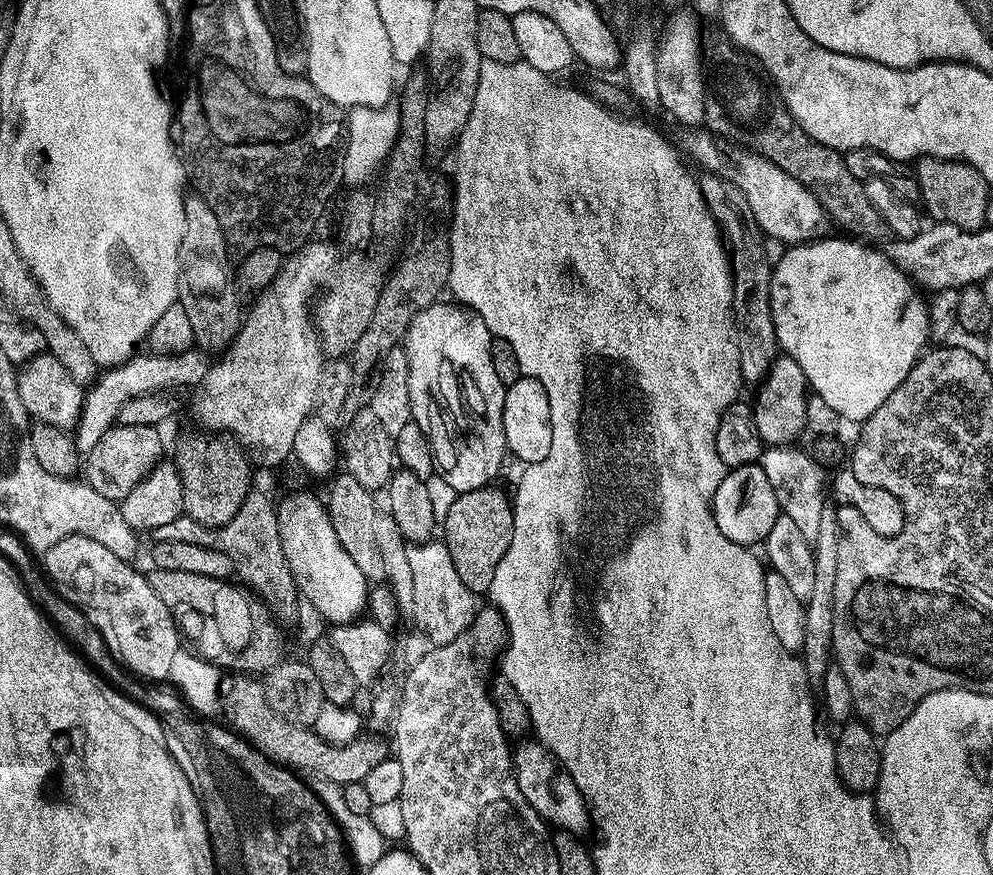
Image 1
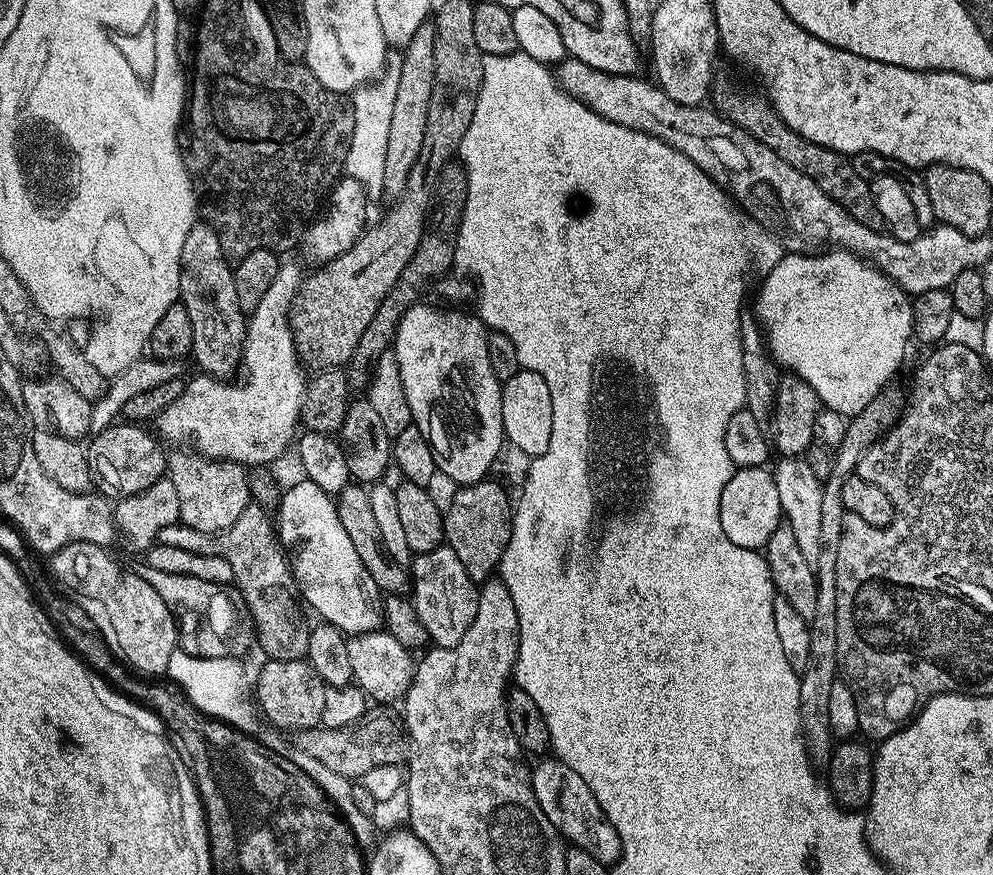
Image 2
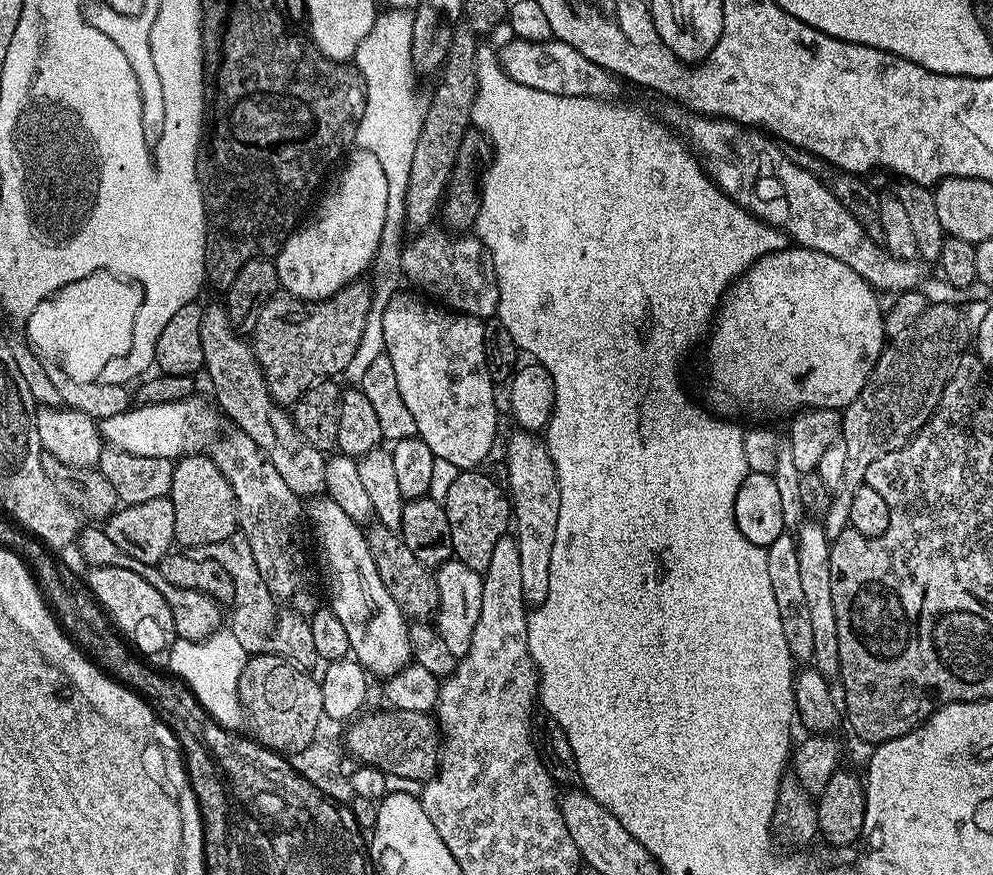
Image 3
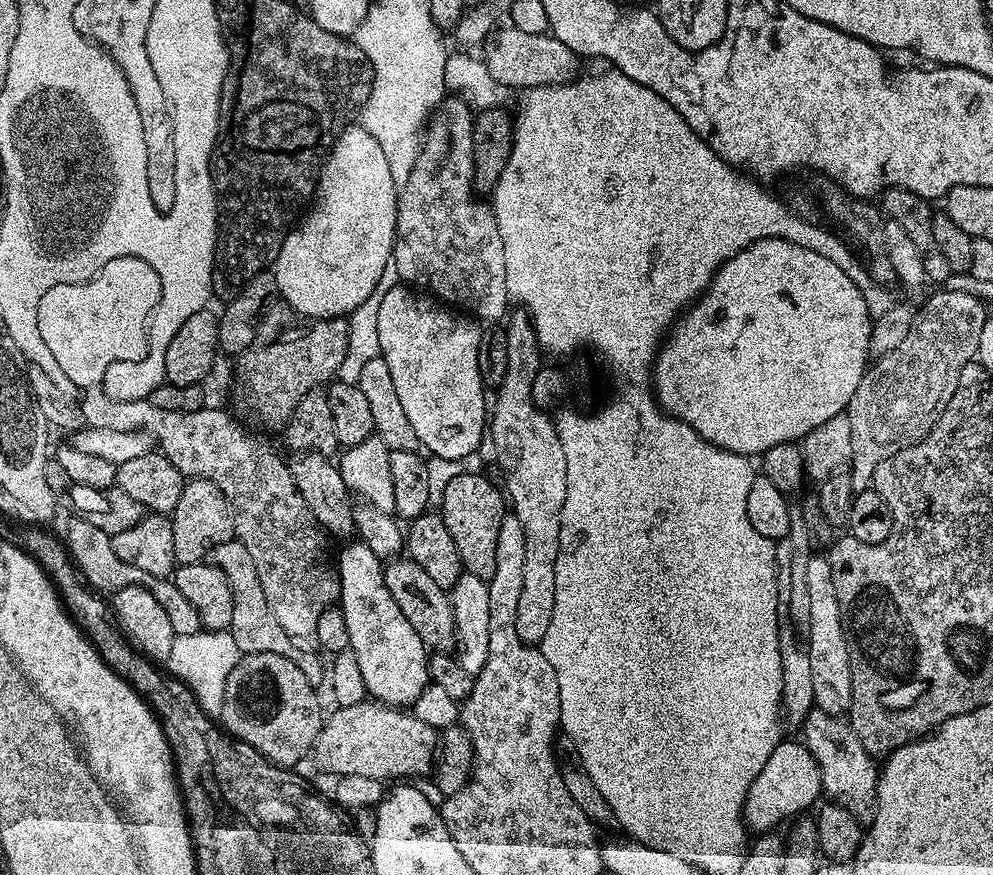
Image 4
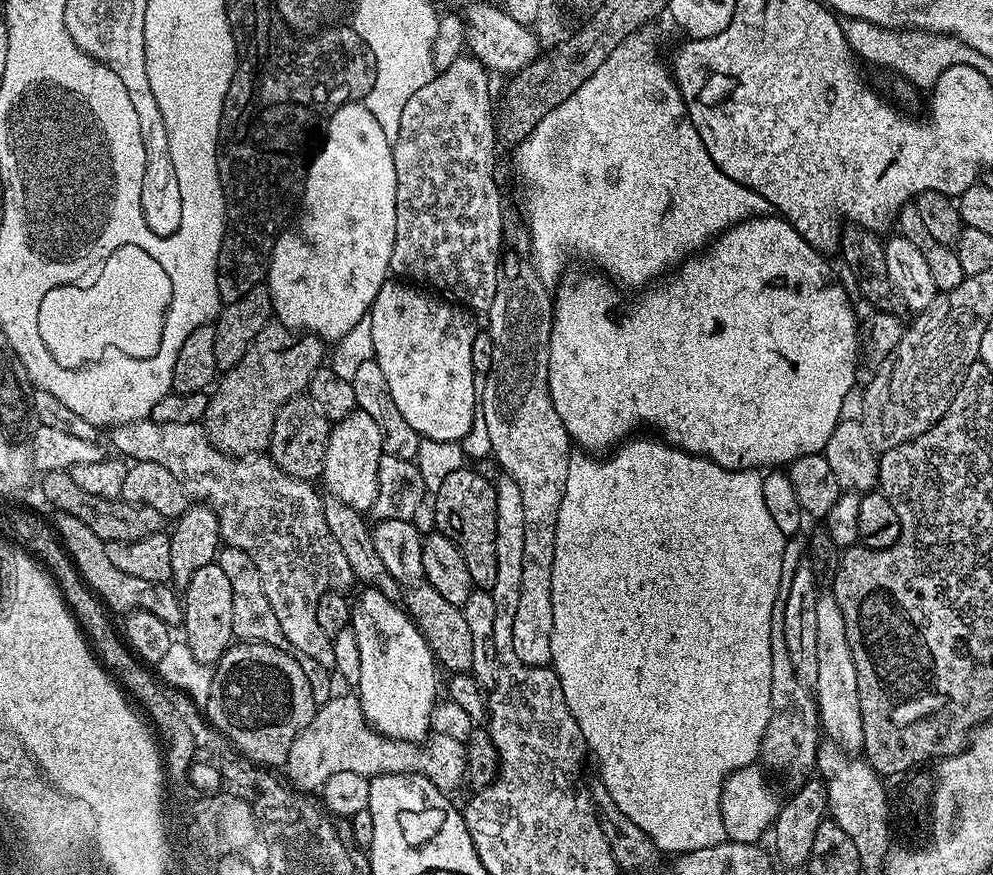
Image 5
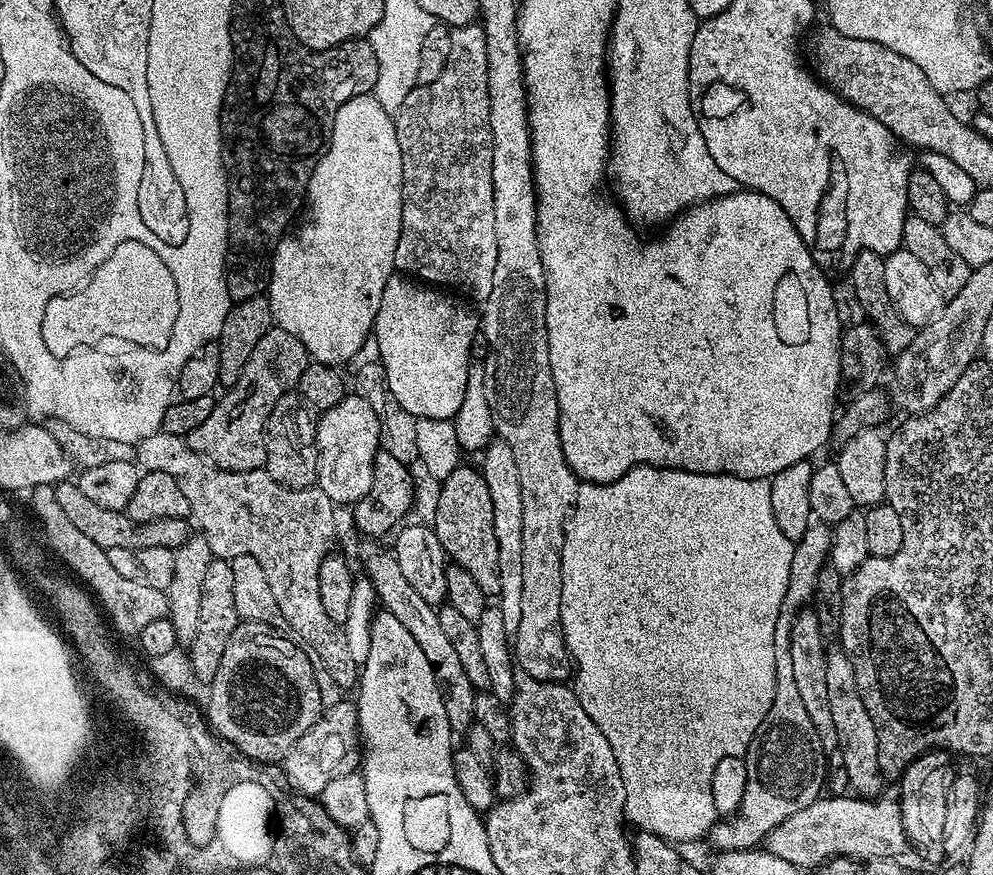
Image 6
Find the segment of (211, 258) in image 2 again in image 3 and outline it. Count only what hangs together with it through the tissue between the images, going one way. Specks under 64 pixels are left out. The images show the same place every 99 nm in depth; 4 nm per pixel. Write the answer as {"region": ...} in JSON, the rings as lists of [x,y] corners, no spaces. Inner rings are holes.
{"region":[[[216,304],[207,305],[202,314],[202,354],[204,355],[203,371],[208,372],[208,380],[212,383],[212,388],[216,391],[215,403],[219,411],[225,416],[228,415],[233,420],[235,427],[239,431],[245,432],[263,450],[264,456],[278,470],[282,482],[294,490],[294,494],[301,498],[315,498],[325,491],[326,464],[325,453],[319,452],[296,428],[291,415],[281,405],[276,403],[276,399],[268,393],[268,387],[264,381],[264,375],[260,369],[260,364],[256,361],[256,355],[252,352],[252,345],[247,339],[244,340],[239,331],[232,327],[228,317],[227,307]]]}

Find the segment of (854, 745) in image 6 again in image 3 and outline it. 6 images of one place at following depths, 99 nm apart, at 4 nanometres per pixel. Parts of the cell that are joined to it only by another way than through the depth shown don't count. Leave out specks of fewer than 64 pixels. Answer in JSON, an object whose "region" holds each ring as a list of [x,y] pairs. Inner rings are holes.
{"region":[[[816,518],[805,519],[804,523],[795,529],[796,545],[798,546],[798,575],[806,593],[806,603],[810,609],[810,623],[814,629],[814,650],[811,663],[823,676],[839,677],[840,655],[838,654],[838,618],[834,618],[834,594],[830,590],[830,550],[832,545],[826,536],[823,523]]]}

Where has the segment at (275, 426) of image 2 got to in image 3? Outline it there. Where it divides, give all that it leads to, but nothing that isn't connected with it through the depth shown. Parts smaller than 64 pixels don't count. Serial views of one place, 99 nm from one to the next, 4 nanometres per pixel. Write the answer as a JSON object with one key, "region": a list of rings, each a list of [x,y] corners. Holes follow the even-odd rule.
{"region":[[[198,396],[178,402],[144,404],[99,421],[100,435],[109,447],[143,457],[171,460],[205,451],[219,435],[217,409]],[[210,404],[210,405],[209,405]],[[206,447],[206,448],[205,448]]]}

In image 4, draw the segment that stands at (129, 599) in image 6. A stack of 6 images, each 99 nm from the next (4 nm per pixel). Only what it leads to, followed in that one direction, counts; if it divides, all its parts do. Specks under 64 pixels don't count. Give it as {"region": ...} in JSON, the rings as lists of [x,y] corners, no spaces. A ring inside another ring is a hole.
{"region":[[[71,515],[59,517],[61,520],[58,535],[63,540],[64,547],[67,548],[72,559],[76,561],[76,567],[79,568],[81,576],[97,593],[111,594],[126,586],[142,586],[146,590],[150,590],[150,594],[154,594],[154,598],[158,598],[162,610],[166,610],[178,636],[198,634],[202,631],[198,610],[194,610],[194,606],[190,606],[189,600],[183,596],[182,590],[178,590],[175,579],[146,574],[146,570],[138,570],[138,566],[130,566],[130,562],[122,562],[122,558],[118,558],[118,554],[114,554],[112,537],[108,533],[98,530],[98,526],[94,526],[94,522],[90,522],[85,516]]]}

